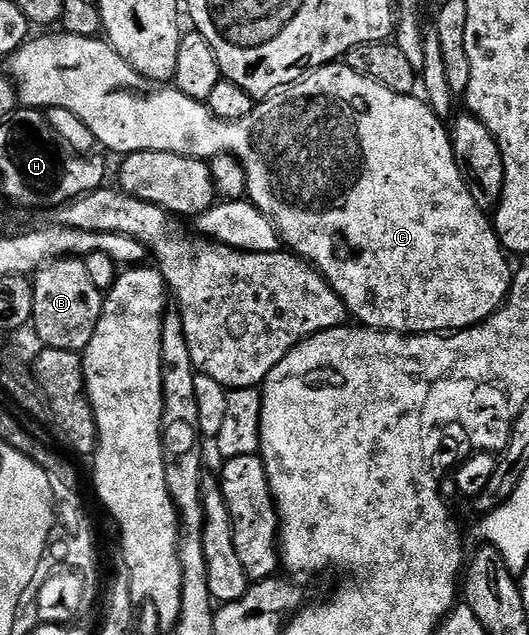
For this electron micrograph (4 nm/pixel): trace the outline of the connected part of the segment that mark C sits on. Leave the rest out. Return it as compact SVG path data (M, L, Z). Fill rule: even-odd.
M78 38L73 41L75 44L66 44L63 46L59 52L46 52L43 56L38 56L26 69L22 72L22 77L16 80L16 88L20 93L20 100L23 105L27 104L30 108L48 108L47 110L58 111L68 111L69 114L74 114L76 118L80 118L80 122L84 124L95 135L97 143L101 145L102 148L111 148L114 152L123 152L123 157L129 158L132 156L137 156L143 153L158 153L161 156L186 156L189 160L201 160L203 162L210 162L214 157L223 154L233 153L235 157L240 161L243 168L246 170L246 176L249 180L249 193L248 200L249 203L253 204L255 208L258 208L267 218L272 221L275 228L278 229L281 237L282 243L293 255L303 259L307 264L314 265L317 271L322 273L324 279L334 287L338 297L343 300L346 304L347 313L351 317L354 316L359 325L363 328L369 328L371 330L377 330L380 332L400 332L403 334L409 334L411 336L425 336L427 334L453 334L455 332L464 332L471 328L477 328L478 325L486 323L491 316L494 315L500 308L505 305L508 297L512 292L512 268L510 272L510 264L506 259L508 259L508 253L505 248L502 247L501 242L498 241L498 234L494 230L494 226L491 217L485 212L480 205L476 202L476 198L472 198L470 193L470 187L466 184L466 177L464 175L464 169L458 164L458 159L454 156L454 143L450 141L450 134L447 125L439 118L436 113L430 109L429 103L425 99L419 98L418 96L397 96L392 90L388 90L384 86L380 86L371 80L369 75L363 74L361 71L358 72L342 72L334 81L330 84L330 89L327 90L323 96L314 96L311 100L306 100L303 104L294 104L291 108L286 108L283 110L279 116L274 116L262 129L258 132L258 137L254 140L254 148L249 144L248 141L242 140L234 148L234 143L237 142L238 136L231 125L225 124L224 121L219 120L217 116L214 115L213 111L209 107L200 104L188 98L183 94L183 92L177 90L160 90L158 86L155 86L151 81L147 80L145 76L140 75L135 68L132 67L128 62L124 62L124 58L120 58L120 54L114 51L110 47L109 43L101 42L92 38Z

